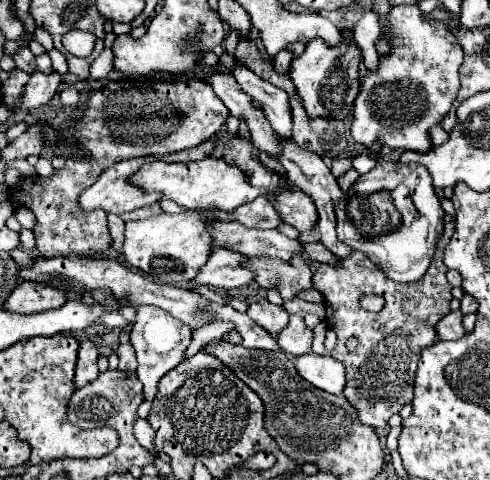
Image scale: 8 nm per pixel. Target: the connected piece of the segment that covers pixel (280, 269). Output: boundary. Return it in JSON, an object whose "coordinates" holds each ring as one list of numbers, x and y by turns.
{"coordinates":[[296,253,290,261,248,257,244,267,254,271,254,283,262,289,278,289,284,301,296,297,300,289,312,287,312,271,300,253]]}

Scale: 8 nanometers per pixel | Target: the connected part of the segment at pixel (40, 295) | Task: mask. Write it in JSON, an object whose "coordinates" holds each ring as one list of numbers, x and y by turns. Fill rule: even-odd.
{"coordinates":[[18,283,2,305,4,311,18,315,34,315,62,307,66,301,64,293,42,283]]}

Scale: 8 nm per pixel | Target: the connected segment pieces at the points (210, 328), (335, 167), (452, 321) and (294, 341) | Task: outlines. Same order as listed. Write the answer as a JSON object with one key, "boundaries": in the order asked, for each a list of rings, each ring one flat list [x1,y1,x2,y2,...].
{"boundaries":[[[219,321,212,324,208,324,200,329,193,331,192,342,184,352,184,359,188,359,195,355,201,348,215,340,221,340,224,333,234,329,232,322]],[[338,157,338,159,332,161,332,167,330,167,330,169,332,169,332,175,334,175,334,177,340,177,340,175,344,175,350,167,352,167,352,159,350,159,350,157,346,157,346,159,344,159,344,157]],[[450,311,442,321,436,323,436,333,440,341,446,339,462,339,466,335,462,327,462,313,460,311]],[[298,315,290,317,288,327,278,335,278,345,294,357,312,351,312,331,306,327,302,317]]]}

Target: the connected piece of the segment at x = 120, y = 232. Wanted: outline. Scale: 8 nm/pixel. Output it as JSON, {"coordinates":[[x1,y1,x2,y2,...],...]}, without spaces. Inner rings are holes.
{"coordinates":[[109,213,107,216,108,228,112,237,112,247,117,252,120,252,124,242,125,222,119,215]]}

